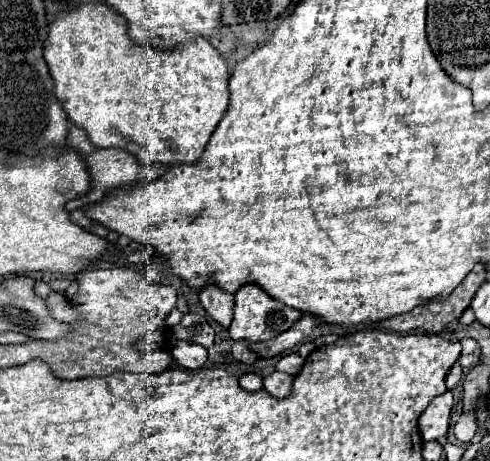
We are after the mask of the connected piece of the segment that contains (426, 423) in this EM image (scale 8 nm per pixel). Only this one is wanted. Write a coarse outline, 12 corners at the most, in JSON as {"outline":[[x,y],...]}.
{"outline":[[452,392],[434,398],[420,416],[424,440],[446,436]]}

